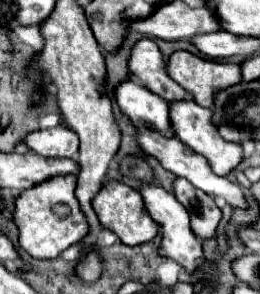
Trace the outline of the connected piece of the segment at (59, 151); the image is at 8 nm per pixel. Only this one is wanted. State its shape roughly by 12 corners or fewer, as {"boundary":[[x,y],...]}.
{"boundary":[[65,125],[33,131],[27,149],[75,159],[77,135]]}

